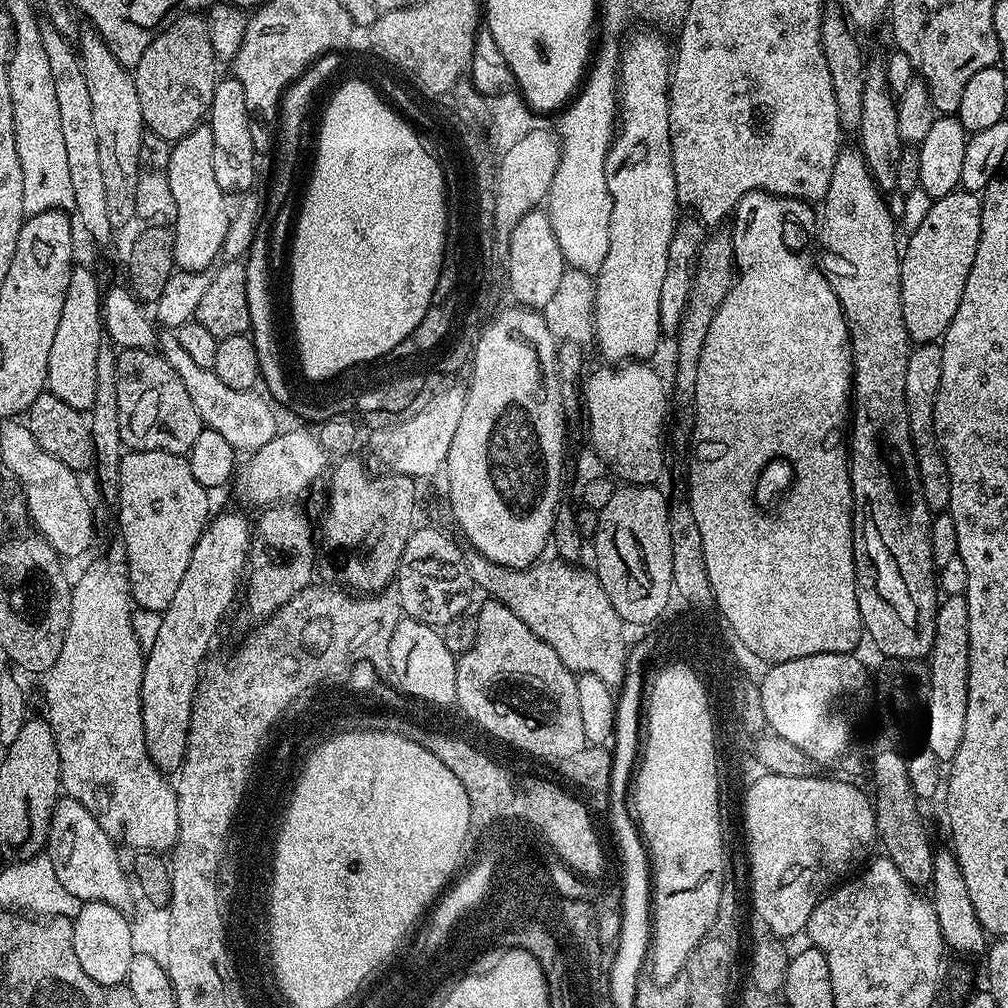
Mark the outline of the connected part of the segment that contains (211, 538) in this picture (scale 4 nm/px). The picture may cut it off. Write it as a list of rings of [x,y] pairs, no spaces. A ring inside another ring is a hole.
[[[224,512],[221,516],[211,517],[208,527],[194,546],[194,554],[190,554],[190,566],[186,566],[186,574],[182,574],[182,583],[178,586],[170,606],[166,606],[166,610],[160,613],[162,627],[158,630],[158,638],[154,638],[154,646],[147,649],[144,657],[142,726],[150,758],[165,774],[175,773],[184,763],[184,755],[188,749],[188,731],[192,721],[192,701],[196,699],[196,689],[200,686],[202,669],[206,664],[204,655],[207,654],[228,607],[235,600],[237,603],[236,587],[239,584],[241,587],[242,577],[246,572],[248,553],[252,547],[252,530],[250,520],[248,522],[240,512]]]

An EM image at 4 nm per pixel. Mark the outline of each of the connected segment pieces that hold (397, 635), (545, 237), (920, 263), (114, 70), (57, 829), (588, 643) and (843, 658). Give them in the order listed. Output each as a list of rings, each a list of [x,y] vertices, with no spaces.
[[[402,618],[390,638],[388,666],[391,679],[400,692],[410,695],[412,692],[426,696],[435,706],[452,704],[456,698],[456,661],[448,644],[439,636],[435,627],[420,621]]]
[[[533,210],[514,226],[506,241],[506,278],[508,288],[517,305],[533,310],[542,310],[554,290],[562,283],[562,274],[566,271],[564,255],[558,246],[558,238],[554,238],[552,223],[547,211]]]
[[[957,190],[946,194],[942,198],[932,201],[930,210],[926,213],[926,218],[917,228],[911,229],[908,245],[905,243],[900,257],[900,269],[902,270],[902,318],[906,318],[906,330],[908,331],[909,341],[913,345],[931,344],[939,341],[943,337],[944,331],[950,326],[954,314],[958,310],[958,302],[962,302],[962,290],[966,290],[966,278],[970,278],[970,266],[974,266],[974,254],[978,250],[978,238],[980,237],[980,227],[982,226],[982,210],[980,209],[981,197],[975,192],[965,192]]]
[[[91,26],[81,27],[78,55],[87,89],[90,90],[107,213],[113,229],[120,230],[123,224],[137,219],[139,150],[146,129],[142,118],[142,102],[138,102],[136,77],[118,62],[118,58],[114,58],[114,54],[110,54],[110,46],[106,46],[106,42]]]
[[[61,798],[52,811],[46,853],[54,864],[58,879],[74,897],[83,902],[106,902],[122,913],[131,913],[134,884],[126,871],[126,864],[116,853],[117,841],[111,840],[98,826],[96,816],[77,800]]]
[[[469,544],[461,549],[471,585],[507,605],[554,649],[573,674],[594,674],[613,686],[623,681],[628,653],[628,641],[624,638],[626,628],[595,573],[580,570],[577,565],[558,558],[550,562],[540,560],[525,569],[502,567],[490,562]]]
[[[831,652],[794,658],[790,662],[771,665],[764,681],[759,681],[758,684],[767,727],[791,745],[798,746],[821,769],[848,778],[863,768],[865,771],[870,760],[870,748],[864,745],[864,715],[868,712],[868,700],[870,704],[870,672],[868,676],[858,657],[859,655],[850,652]]]

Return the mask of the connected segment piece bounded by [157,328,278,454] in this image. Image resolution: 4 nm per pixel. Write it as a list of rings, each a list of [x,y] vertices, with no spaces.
[[[161,329],[157,333],[157,349],[168,365],[176,371],[182,384],[189,391],[190,400],[198,410],[201,423],[210,429],[217,430],[226,442],[239,453],[251,454],[268,444],[278,433],[273,405],[259,391],[236,391],[226,386],[210,368],[195,365],[190,354],[182,348],[173,329]]]

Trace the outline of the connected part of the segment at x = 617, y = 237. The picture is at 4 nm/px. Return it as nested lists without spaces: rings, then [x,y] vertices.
[[[648,32],[634,37],[629,44],[625,43],[622,48],[622,59],[618,73],[618,127],[616,135],[612,138],[612,145],[606,154],[606,186],[612,199],[610,210],[610,250],[606,250],[606,262],[602,262],[600,271],[595,273],[596,281],[596,330],[594,333],[595,347],[600,347],[600,352],[608,362],[644,362],[656,352],[660,344],[662,333],[660,330],[660,319],[658,318],[658,297],[662,286],[662,278],[666,274],[666,258],[670,250],[670,238],[674,234],[678,223],[676,208],[676,179],[674,178],[674,162],[672,161],[672,147],[670,146],[670,110],[668,109],[668,85],[672,78],[672,65],[674,63],[674,52],[656,36]]]

